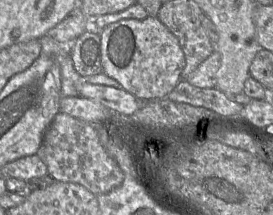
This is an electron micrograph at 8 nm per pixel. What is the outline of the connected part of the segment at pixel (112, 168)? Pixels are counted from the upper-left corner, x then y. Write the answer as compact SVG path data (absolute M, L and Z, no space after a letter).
M59 112L54 117L43 136L42 143L36 155L46 164L48 174L55 181L80 184L95 195L110 192L120 186L124 180L124 172L101 144L96 125L72 117L66 113Z

